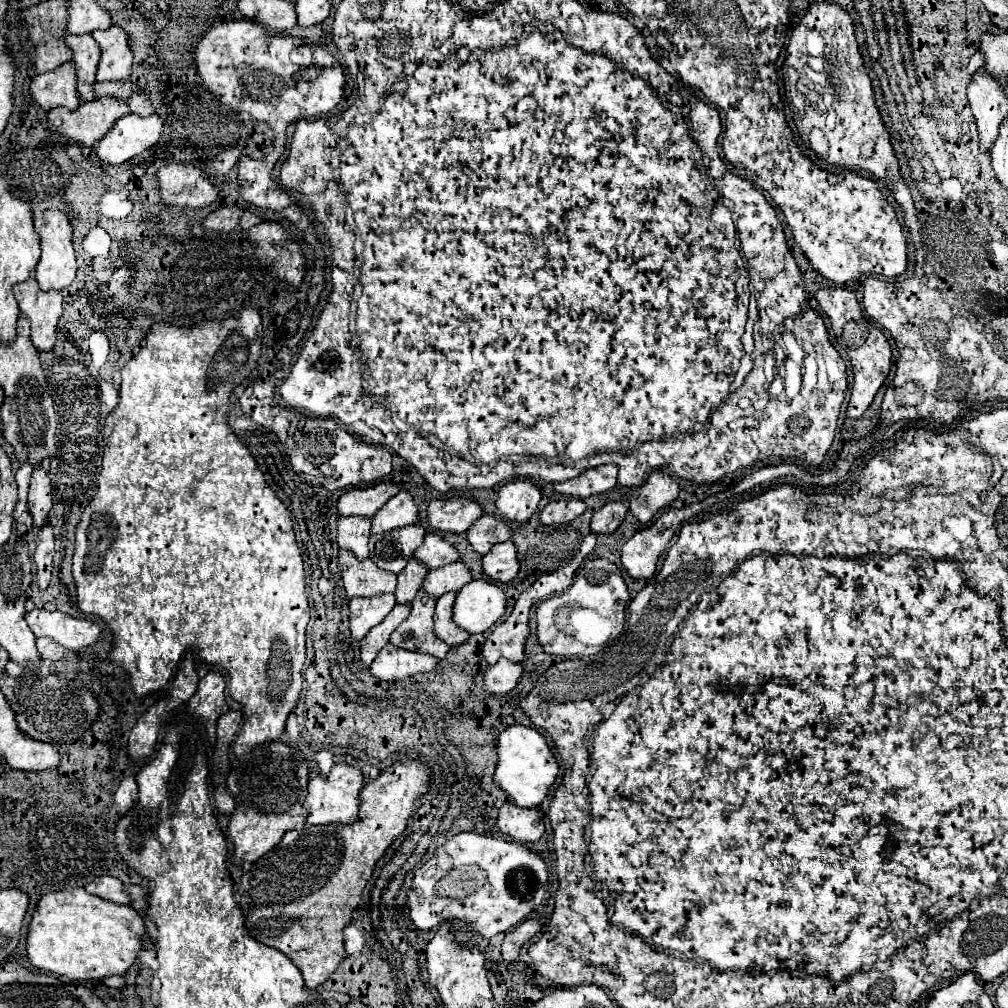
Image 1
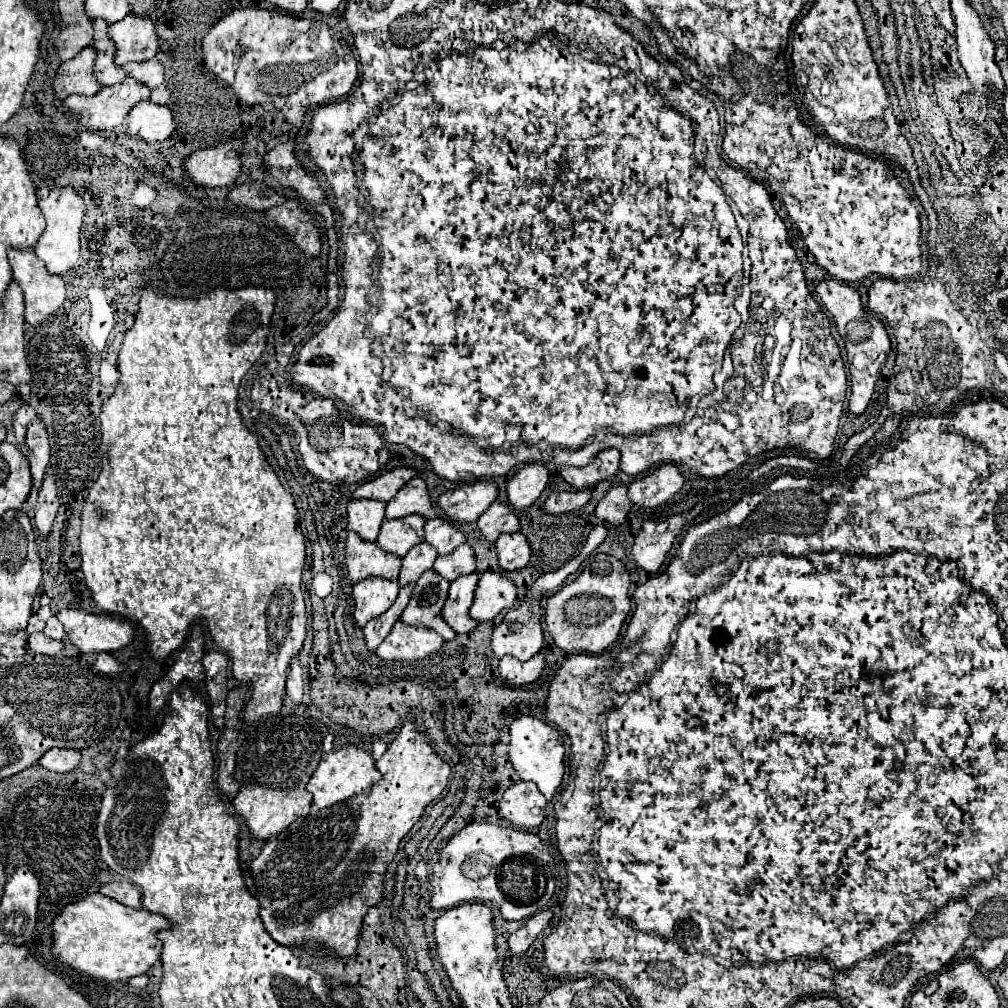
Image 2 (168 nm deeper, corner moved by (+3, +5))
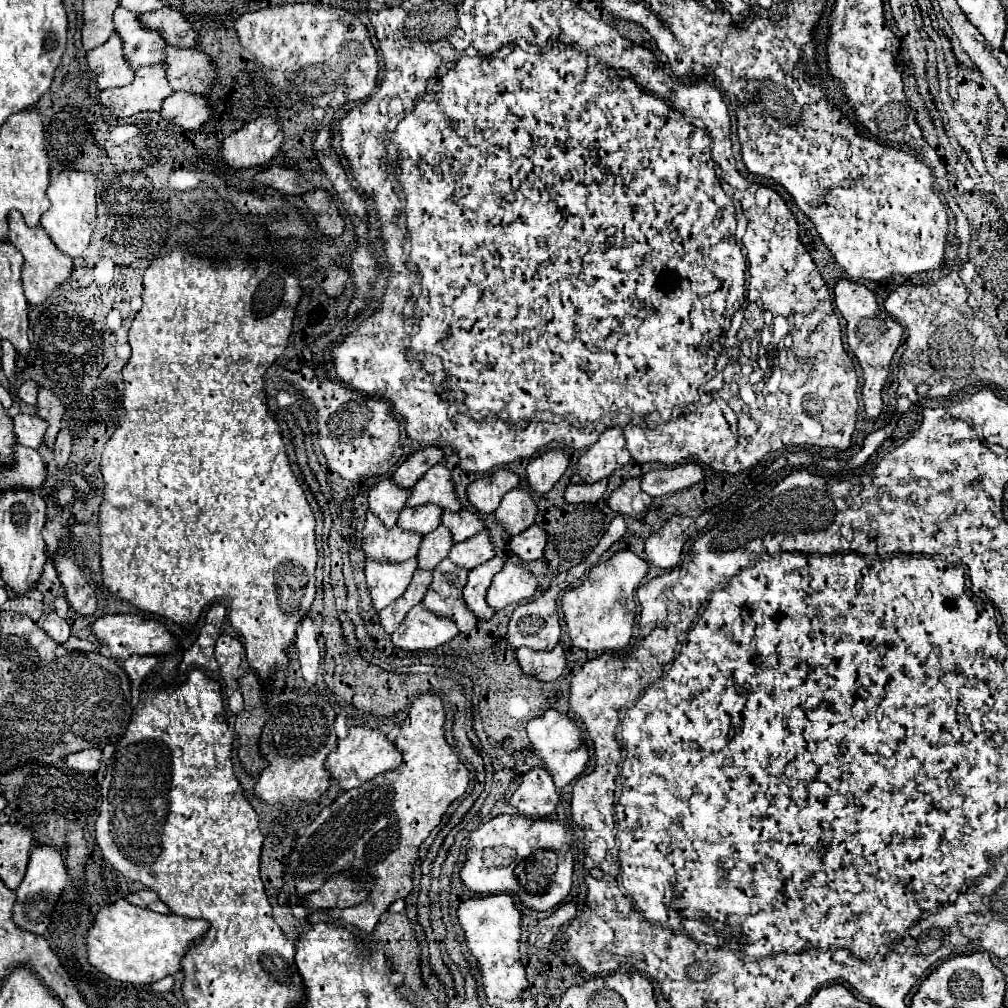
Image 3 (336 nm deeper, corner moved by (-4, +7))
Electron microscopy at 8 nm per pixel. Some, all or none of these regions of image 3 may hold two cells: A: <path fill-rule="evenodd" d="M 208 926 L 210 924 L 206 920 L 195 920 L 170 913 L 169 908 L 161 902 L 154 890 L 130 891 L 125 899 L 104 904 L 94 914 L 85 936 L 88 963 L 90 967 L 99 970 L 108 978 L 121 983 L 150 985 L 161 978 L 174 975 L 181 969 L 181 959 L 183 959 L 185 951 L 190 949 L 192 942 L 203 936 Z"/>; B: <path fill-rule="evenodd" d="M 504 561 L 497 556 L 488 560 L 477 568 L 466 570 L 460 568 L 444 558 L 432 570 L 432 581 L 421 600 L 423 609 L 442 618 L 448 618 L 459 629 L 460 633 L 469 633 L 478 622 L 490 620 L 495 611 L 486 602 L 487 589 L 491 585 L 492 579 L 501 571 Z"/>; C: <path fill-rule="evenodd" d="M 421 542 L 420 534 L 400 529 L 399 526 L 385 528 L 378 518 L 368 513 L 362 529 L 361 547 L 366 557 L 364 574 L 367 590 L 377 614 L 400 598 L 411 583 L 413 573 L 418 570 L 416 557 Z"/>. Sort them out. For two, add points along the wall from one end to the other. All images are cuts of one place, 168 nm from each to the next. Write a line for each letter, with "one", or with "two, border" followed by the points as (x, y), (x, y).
A: two, border (124, 899), (153, 911), (169, 913)
B: two, border (469, 570), (461, 590), (462, 599), (463, 603), (478, 621)
C: two, border (415, 558), (411, 557), (400, 562), (380, 562), (369, 558), (366, 559)

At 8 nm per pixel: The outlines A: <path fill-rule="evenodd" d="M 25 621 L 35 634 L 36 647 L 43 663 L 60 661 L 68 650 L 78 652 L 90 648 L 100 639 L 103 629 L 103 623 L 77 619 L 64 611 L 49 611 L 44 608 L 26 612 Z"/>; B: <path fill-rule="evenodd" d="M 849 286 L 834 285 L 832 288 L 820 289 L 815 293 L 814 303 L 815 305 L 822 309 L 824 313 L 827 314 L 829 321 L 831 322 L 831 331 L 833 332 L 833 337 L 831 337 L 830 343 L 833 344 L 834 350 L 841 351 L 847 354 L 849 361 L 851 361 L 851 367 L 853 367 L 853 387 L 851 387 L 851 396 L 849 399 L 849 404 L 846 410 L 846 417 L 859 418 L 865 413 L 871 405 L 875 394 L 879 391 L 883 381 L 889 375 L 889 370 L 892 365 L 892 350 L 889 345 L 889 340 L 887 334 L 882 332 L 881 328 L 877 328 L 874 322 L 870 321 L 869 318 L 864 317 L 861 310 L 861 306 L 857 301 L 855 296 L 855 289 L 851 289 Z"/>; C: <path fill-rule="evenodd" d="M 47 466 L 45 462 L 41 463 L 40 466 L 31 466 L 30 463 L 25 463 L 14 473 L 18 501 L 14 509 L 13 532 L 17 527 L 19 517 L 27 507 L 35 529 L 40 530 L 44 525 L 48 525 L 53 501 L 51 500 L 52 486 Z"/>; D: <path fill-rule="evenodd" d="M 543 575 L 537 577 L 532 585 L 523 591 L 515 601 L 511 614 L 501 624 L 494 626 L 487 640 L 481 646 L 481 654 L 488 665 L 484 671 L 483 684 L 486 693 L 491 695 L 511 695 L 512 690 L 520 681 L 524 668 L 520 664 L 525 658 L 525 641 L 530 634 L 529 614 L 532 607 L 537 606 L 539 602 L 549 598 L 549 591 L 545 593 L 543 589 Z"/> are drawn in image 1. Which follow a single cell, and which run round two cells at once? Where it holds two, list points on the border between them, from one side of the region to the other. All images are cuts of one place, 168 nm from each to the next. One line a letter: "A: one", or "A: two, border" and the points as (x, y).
A: two, border (36, 638), (47, 636), (67, 650)
B: one
C: two, border (34, 466), (27, 489), (26, 504), (28, 506)
D: two, border (519, 662), (500, 657), (488, 666)

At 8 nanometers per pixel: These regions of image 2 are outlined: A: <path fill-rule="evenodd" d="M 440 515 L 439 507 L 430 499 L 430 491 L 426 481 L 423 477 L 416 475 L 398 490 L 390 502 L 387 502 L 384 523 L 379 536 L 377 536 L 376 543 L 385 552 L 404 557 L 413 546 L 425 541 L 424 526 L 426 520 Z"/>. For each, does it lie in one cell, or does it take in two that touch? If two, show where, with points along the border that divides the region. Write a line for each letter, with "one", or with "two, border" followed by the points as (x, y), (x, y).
A: two, border (427, 518), (419, 513), (411, 513), (402, 517), (385, 519)

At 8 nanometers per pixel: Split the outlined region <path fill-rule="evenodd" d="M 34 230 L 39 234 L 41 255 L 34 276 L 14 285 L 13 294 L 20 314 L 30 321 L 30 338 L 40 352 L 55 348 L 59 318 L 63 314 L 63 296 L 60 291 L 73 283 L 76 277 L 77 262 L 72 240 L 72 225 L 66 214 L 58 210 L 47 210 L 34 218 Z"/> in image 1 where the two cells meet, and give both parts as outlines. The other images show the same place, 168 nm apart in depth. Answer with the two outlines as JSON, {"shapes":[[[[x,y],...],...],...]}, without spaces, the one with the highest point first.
{"shapes":[[[[47,210],[34,218],[34,230],[39,234],[41,255],[34,277],[43,292],[66,289],[76,277],[77,262],[72,240],[72,225],[66,214],[58,210]]],[[[34,276],[14,285],[13,294],[20,314],[30,321],[30,338],[40,352],[55,348],[59,318],[63,314],[63,296],[57,290],[43,292]]]]}

